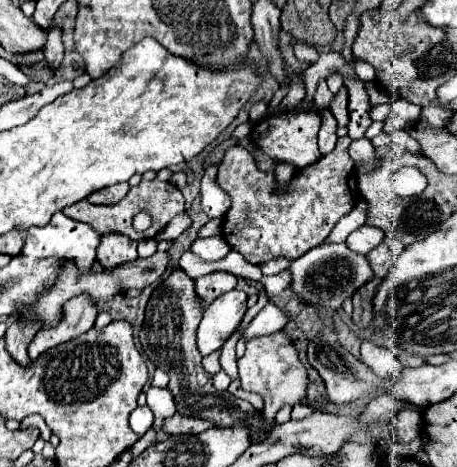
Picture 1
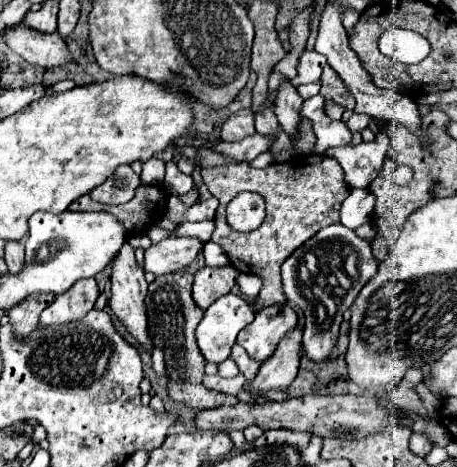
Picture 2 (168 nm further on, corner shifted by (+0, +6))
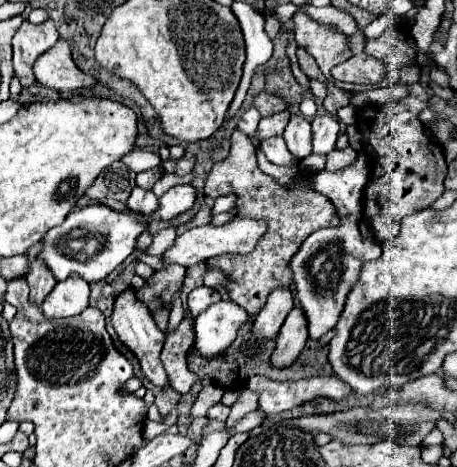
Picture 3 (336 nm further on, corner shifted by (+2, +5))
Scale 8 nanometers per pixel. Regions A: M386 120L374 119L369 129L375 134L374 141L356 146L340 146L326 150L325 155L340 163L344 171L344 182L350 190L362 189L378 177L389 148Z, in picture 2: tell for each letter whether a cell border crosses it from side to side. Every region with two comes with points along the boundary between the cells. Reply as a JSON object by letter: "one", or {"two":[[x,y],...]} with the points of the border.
{"A":"one"}

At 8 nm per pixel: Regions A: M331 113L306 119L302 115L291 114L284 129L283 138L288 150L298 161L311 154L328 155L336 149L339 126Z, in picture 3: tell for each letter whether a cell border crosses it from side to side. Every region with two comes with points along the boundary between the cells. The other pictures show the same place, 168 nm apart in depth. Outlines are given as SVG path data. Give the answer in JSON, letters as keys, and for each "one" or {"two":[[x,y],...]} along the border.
{"A":{"two":[[310,120],[311,137],[311,153]]}}

